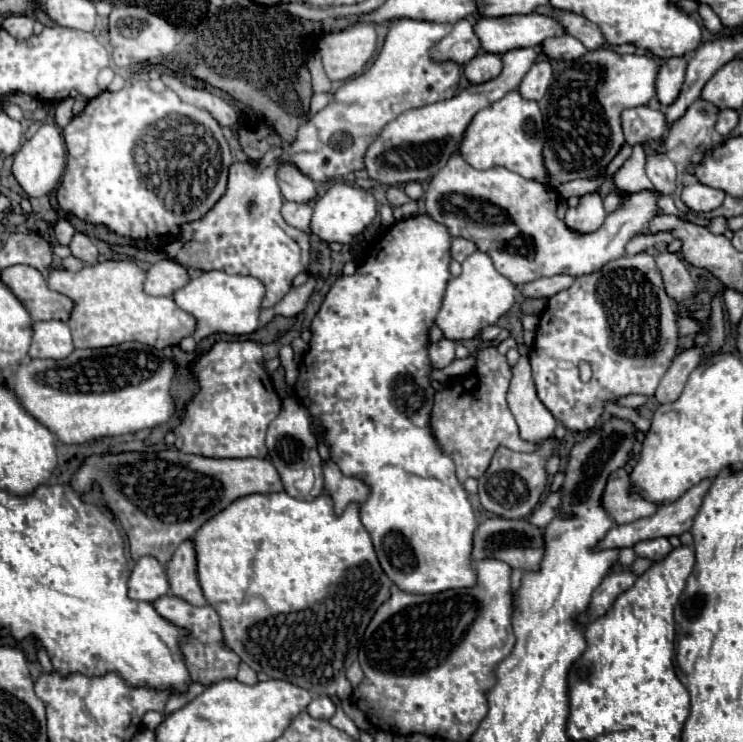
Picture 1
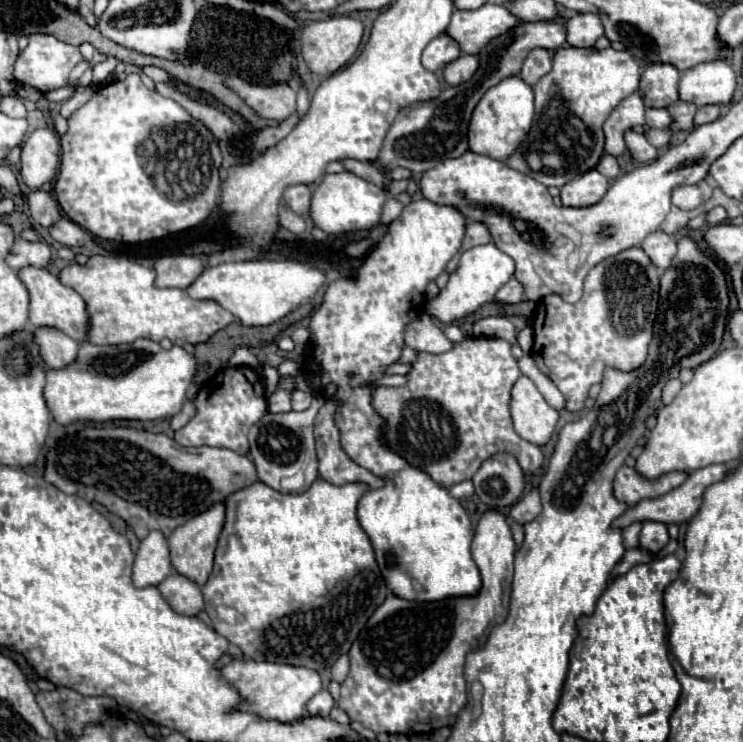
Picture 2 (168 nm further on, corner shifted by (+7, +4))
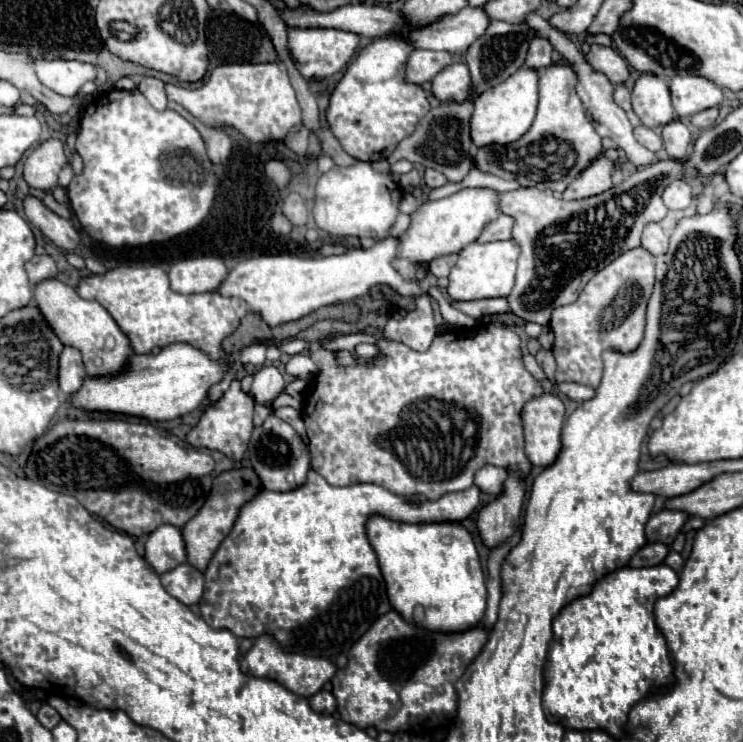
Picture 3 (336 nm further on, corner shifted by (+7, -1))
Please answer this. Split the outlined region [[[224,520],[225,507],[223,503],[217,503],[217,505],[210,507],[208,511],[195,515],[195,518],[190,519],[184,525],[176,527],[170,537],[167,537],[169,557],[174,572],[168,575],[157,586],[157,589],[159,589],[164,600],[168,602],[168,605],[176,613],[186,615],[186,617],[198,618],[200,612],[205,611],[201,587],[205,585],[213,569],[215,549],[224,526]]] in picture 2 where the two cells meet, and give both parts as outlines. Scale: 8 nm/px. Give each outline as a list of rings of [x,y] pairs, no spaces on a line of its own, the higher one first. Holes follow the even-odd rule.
[[[217,503],[217,505],[210,507],[208,511],[195,515],[195,518],[190,519],[184,525],[176,527],[170,537],[167,537],[169,557],[174,572],[186,577],[199,588],[205,585],[213,569],[215,549],[224,526],[224,520],[225,507],[223,503]]]
[[[173,572],[157,586],[160,594],[176,613],[186,617],[196,617],[205,611],[201,588],[182,575]]]

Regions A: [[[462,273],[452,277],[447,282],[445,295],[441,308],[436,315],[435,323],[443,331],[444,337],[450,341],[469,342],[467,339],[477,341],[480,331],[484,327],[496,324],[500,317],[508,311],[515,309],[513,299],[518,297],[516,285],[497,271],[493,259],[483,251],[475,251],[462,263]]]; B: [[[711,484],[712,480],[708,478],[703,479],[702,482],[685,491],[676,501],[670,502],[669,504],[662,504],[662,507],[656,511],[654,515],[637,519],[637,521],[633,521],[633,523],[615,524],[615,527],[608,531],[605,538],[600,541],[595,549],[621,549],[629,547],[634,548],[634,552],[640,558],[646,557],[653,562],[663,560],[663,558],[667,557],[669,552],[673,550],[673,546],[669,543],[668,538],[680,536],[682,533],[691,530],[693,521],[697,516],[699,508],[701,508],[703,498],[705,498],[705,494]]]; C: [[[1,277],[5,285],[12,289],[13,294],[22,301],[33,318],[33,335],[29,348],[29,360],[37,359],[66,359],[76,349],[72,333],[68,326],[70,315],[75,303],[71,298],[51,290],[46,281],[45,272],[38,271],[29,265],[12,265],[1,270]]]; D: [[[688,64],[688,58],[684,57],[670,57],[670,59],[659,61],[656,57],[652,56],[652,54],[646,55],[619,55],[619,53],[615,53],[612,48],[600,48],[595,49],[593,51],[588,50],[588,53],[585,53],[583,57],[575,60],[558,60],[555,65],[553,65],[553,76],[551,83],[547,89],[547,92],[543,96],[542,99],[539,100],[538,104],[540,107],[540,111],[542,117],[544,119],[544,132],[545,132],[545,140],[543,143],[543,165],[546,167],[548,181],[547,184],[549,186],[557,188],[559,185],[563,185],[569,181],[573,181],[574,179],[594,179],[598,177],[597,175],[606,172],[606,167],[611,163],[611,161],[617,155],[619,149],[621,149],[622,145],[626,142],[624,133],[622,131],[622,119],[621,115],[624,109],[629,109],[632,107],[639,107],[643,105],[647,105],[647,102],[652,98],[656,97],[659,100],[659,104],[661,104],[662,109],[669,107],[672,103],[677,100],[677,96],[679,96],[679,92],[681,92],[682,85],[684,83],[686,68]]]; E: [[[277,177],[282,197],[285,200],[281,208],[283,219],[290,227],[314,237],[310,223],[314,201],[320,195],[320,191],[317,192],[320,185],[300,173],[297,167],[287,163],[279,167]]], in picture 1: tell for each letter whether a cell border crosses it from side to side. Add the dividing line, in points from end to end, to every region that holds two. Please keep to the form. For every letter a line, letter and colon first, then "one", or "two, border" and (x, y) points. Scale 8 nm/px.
A: one
B: two, border (668, 537), (656, 536), (639, 540), (634, 547)
C: two, border (33, 322), (56, 319), (67, 323)
D: two, border (660, 63), (654, 79), (654, 92), (656, 96)
E: two, border (285, 201), (299, 202), (313, 202)

